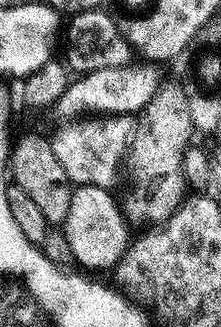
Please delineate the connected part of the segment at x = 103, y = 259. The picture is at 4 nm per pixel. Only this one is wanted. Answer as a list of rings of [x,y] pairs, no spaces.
[[[76,186],[70,196],[70,206],[66,210],[66,216],[62,223],[62,231],[70,246],[70,252],[74,259],[75,265],[78,264],[85,271],[88,270],[109,270],[111,271],[120,264],[120,260],[127,253],[130,245],[128,238],[128,222],[117,195],[106,188],[97,186]]]

